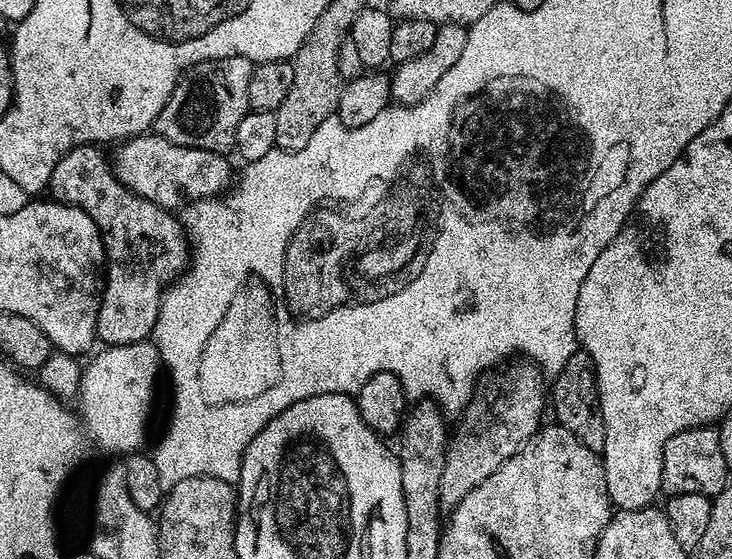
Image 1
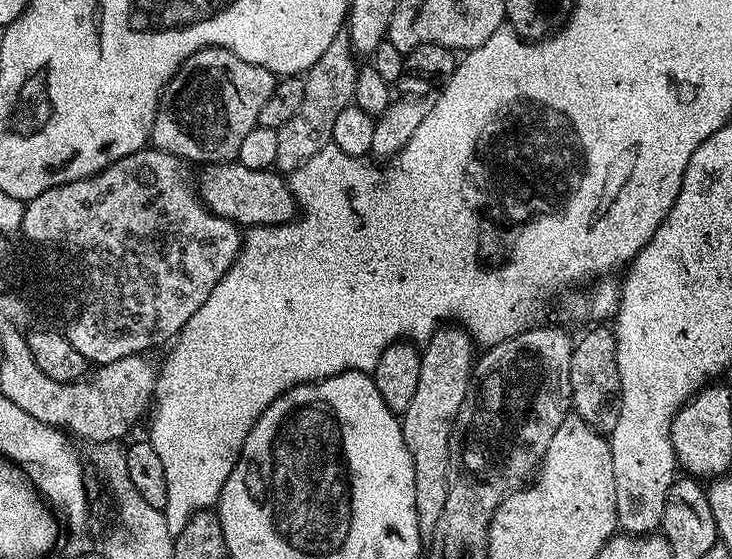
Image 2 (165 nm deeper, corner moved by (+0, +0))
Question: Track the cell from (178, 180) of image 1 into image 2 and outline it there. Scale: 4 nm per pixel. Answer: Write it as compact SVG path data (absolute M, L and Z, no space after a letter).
M229 162L209 164L201 172L198 196L204 207L237 226L284 224L297 215L298 205L289 183L275 171L250 170L250 166Z

